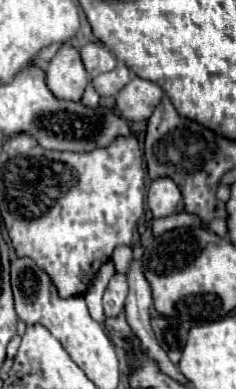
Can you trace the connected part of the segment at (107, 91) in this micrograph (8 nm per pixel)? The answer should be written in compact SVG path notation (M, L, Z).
M118 62L114 70L98 74L92 84L100 96L114 96L130 82L130 70L124 62Z

